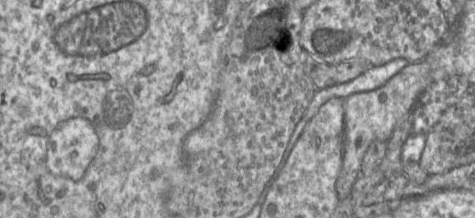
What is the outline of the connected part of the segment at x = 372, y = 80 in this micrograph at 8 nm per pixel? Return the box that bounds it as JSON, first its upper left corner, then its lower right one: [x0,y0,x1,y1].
[270,58,410,183]

